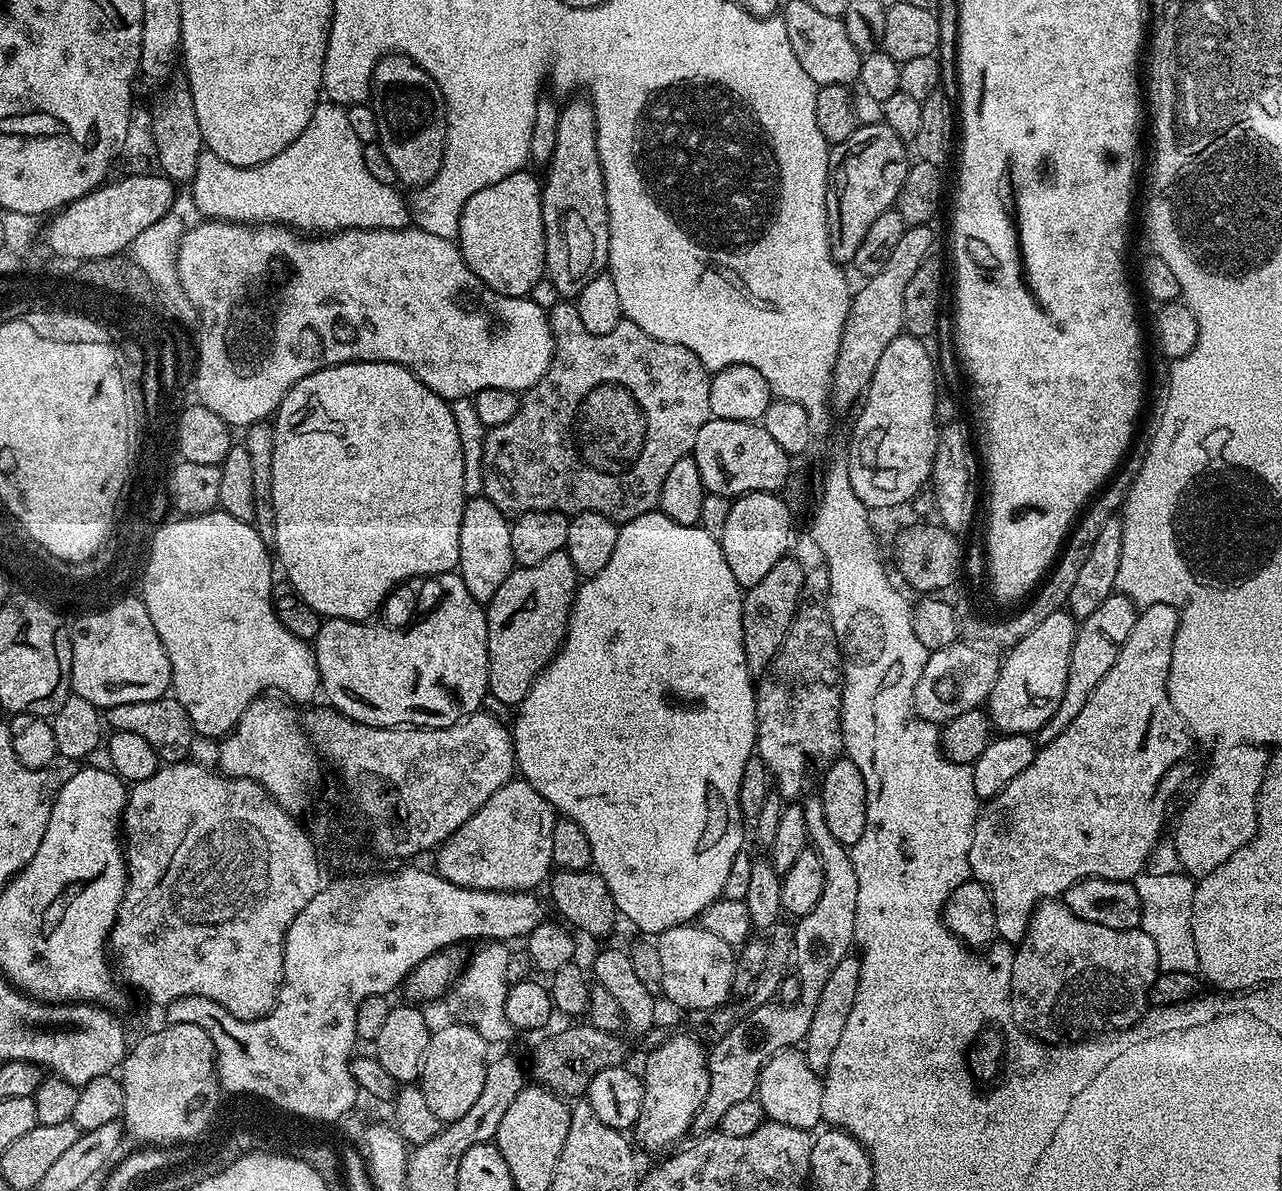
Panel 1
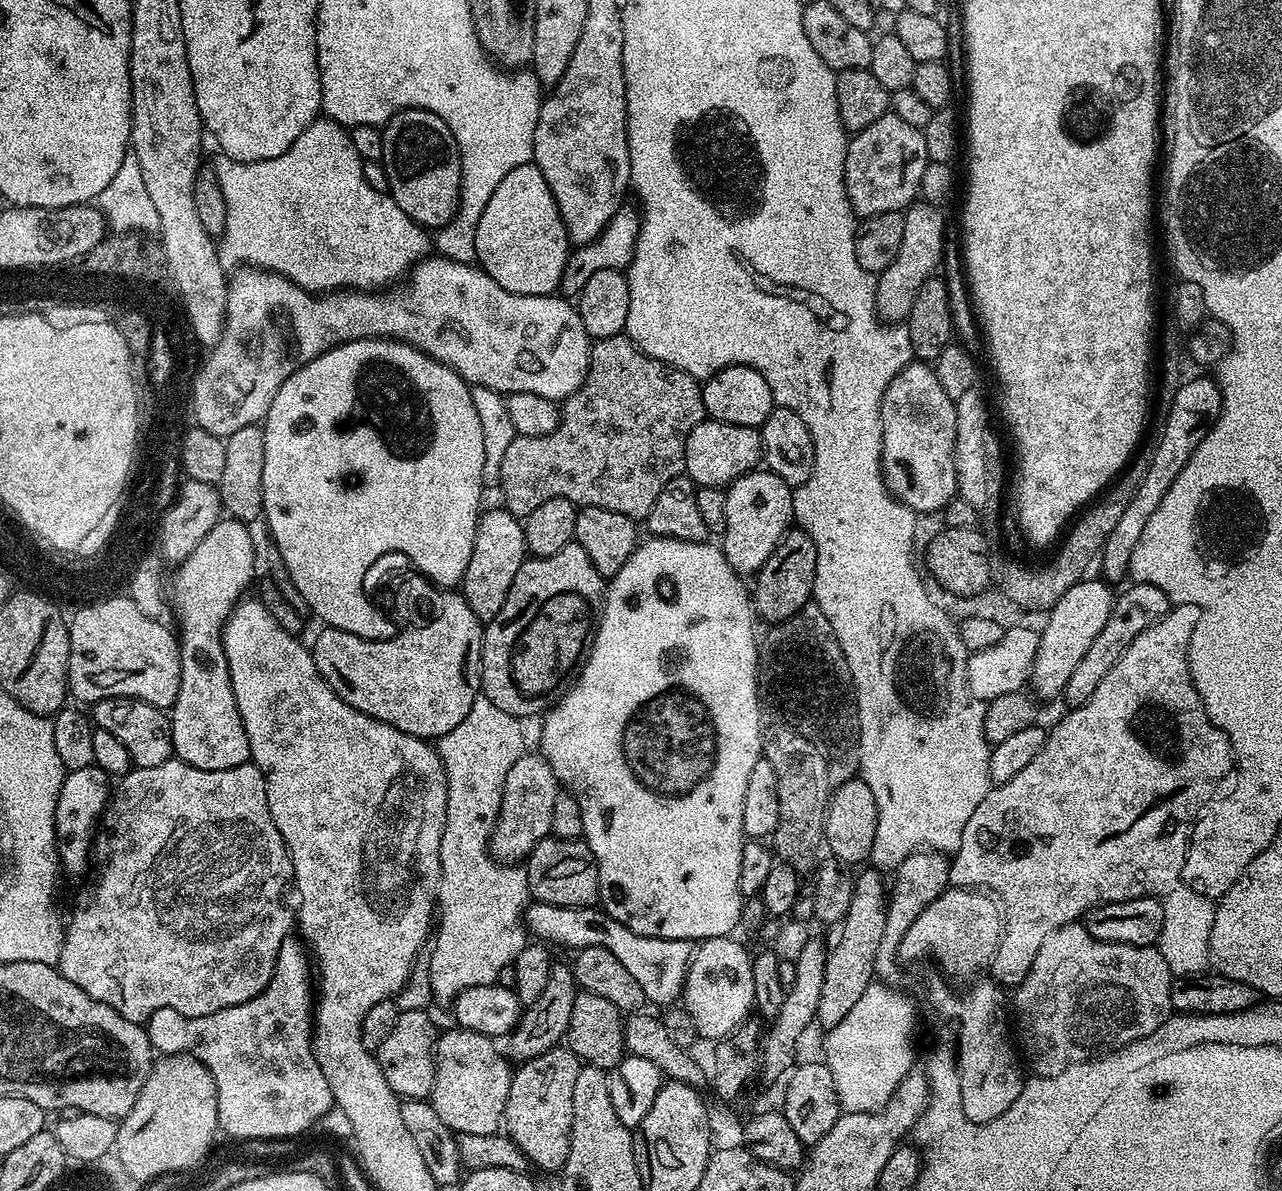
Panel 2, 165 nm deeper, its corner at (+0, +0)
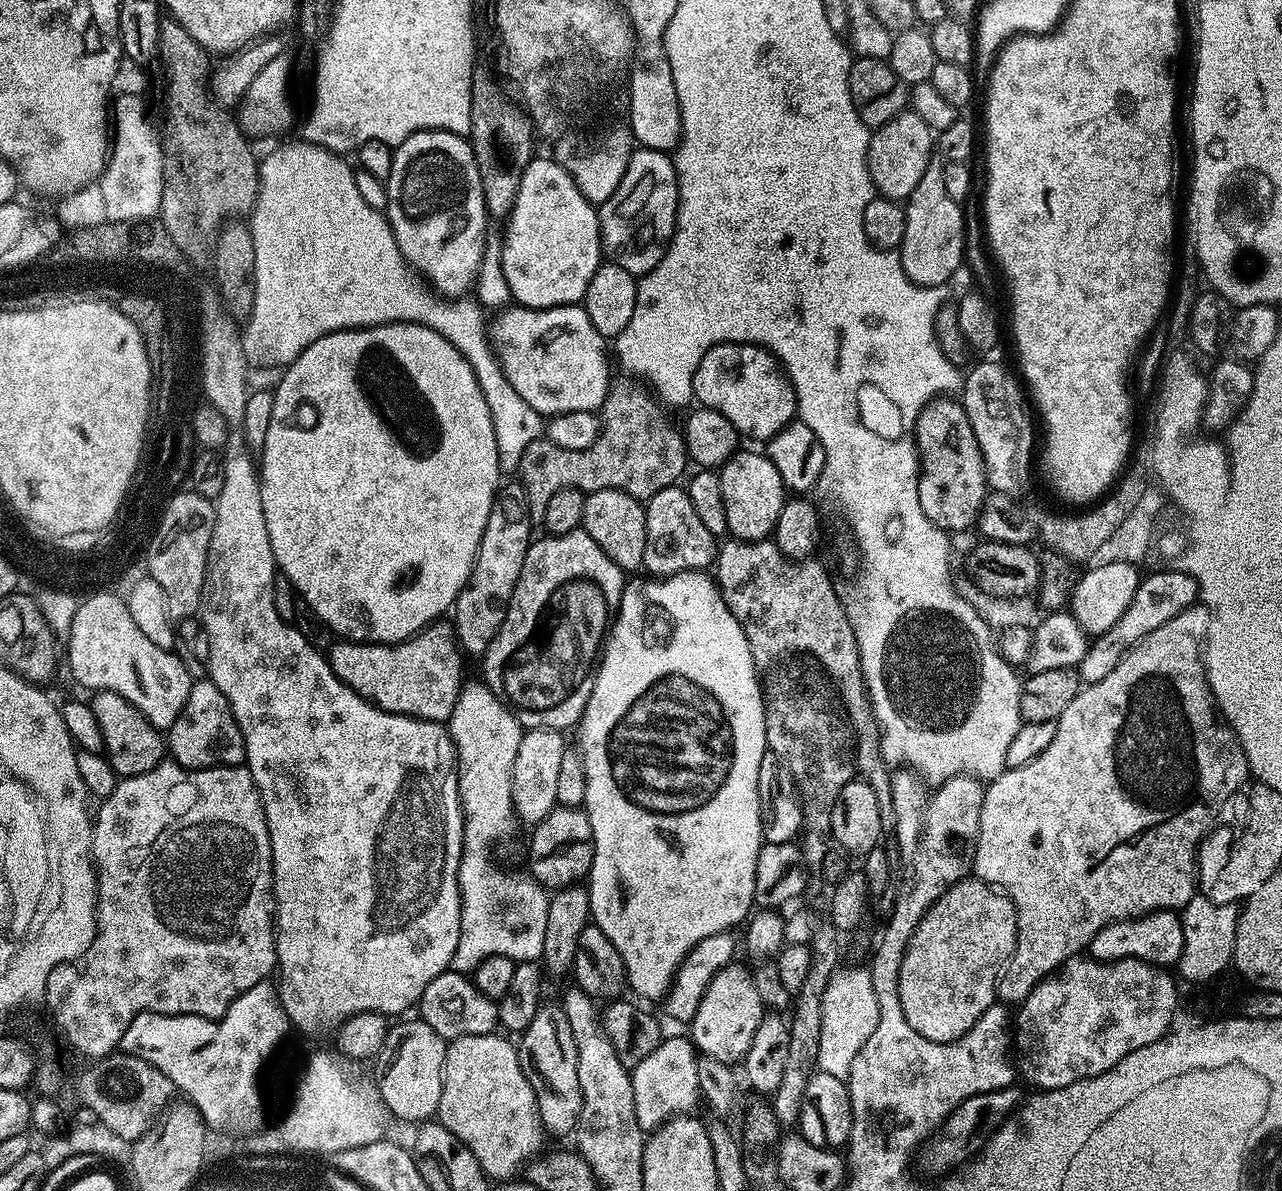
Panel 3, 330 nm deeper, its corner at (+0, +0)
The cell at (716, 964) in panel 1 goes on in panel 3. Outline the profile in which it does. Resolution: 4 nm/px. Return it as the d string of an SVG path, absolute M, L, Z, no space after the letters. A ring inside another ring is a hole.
M733 962L722 970L718 970L718 974L714 974L694 1018L690 1021L690 1028L692 1028L690 1039L703 1055L718 1058L718 1062L736 1066L743 1061L744 1056L750 1050L750 1042L754 1042L754 1030L758 1030L758 1022L762 1022L765 1014L766 1007L758 996L753 973L748 968L744 969L739 962Z

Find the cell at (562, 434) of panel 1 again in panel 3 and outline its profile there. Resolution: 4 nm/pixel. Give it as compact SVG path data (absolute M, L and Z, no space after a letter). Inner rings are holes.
M624 378L628 380L616 380L613 379L608 385L608 393L604 399L604 404L598 409L598 415L600 417L600 437L594 441L586 450L562 450L562 446L554 446L546 438L541 438L530 442L530 446L526 446L526 454L522 454L522 462L518 469L518 482L524 488L524 493L528 496L528 502L531 511L536 514L543 514L546 510L546 502L550 502L553 494L558 494L558 490L563 488L577 488L578 491L585 494L589 492L597 492L598 490L622 490L626 494L630 494L635 500L646 502L654 494L658 494L658 490L666 490L667 488L673 487L677 483L676 480L680 475L685 475L684 467L689 467L690 461L688 458L688 447L684 444L684 434L679 427L676 428L672 425L672 420L663 412L662 409L656 405L658 403L657 397L653 395L651 391L649 393L643 388L641 381L636 378Z

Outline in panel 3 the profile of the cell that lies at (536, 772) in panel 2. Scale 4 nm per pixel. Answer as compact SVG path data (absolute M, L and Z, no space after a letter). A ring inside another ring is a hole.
M530 728L524 732L522 742L518 742L518 758L514 758L512 771L512 807L516 815L528 826L542 823L557 807L556 786L562 754L566 751L565 733L554 728Z

